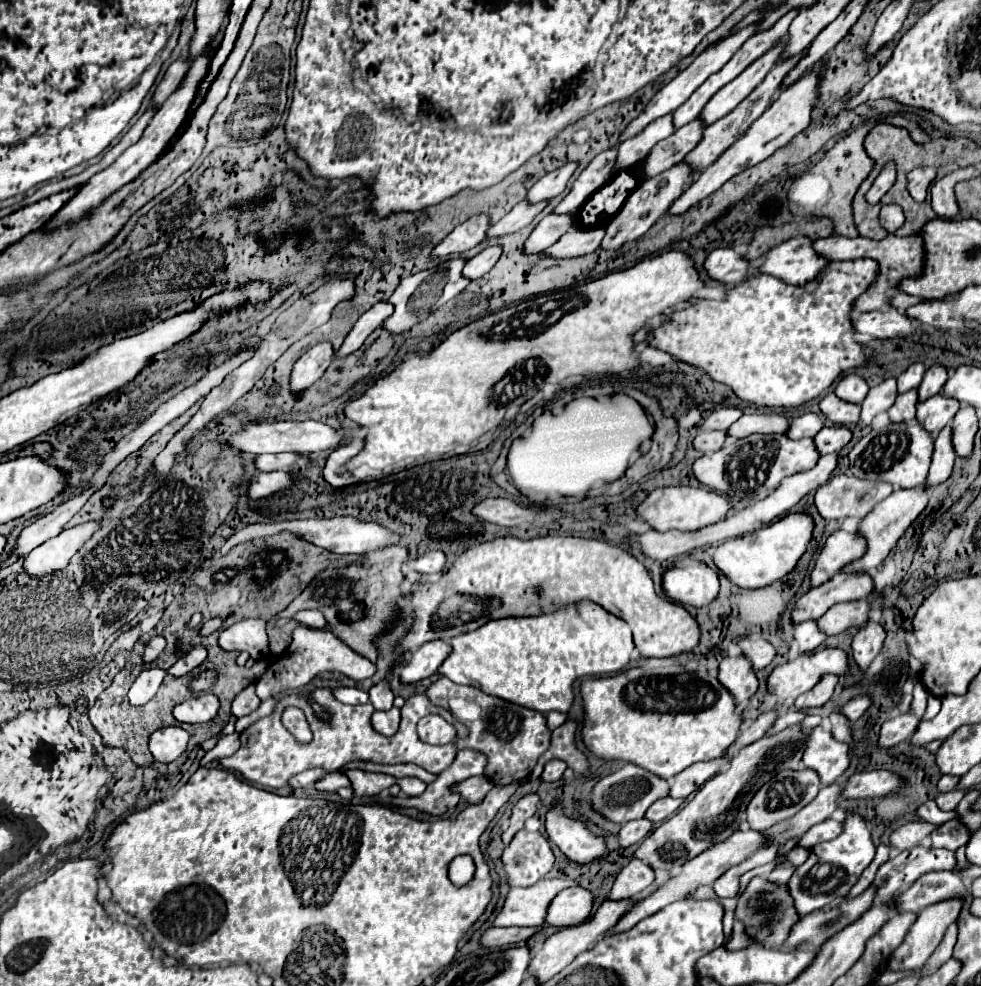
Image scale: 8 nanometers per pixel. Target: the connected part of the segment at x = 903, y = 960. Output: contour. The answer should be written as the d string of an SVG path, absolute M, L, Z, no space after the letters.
M952 899L952 901L940 901L936 905L928 905L928 909L922 909L918 913L916 923L908 931L902 945L892 953L888 967L890 969L920 969L924 961L932 955L940 939L944 937L944 931L950 923L956 921L960 915L964 901Z

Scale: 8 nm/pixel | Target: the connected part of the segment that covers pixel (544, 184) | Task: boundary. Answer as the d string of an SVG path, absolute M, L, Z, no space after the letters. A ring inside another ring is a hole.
M568 161L562 167L558 167L552 173L546 173L542 179L538 179L534 183L534 187L528 191L528 201L530 203L538 203L542 199L552 199L556 195L560 195L566 189L568 179L572 177L572 173L576 171L578 163L576 161Z

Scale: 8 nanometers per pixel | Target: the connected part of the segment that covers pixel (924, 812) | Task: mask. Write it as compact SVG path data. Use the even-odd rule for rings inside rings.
M926 801L918 811L916 811L916 819L924 819L932 825L942 825L950 819L958 819L958 813L952 811L952 813L944 813L938 809L938 805L934 801Z

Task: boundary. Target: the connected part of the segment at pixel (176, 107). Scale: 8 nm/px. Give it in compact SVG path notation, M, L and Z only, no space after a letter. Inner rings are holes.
M212 53L198 57L190 71L188 77L180 83L180 87L164 101L164 105L158 109L158 113L154 115L154 119L150 121L150 125L146 127L144 135L140 137L138 143L134 143L132 147L128 147L106 171L96 173L84 187L80 187L80 191L76 193L76 197L72 197L72 201L68 201L68 205L64 205L64 209L60 209L60 213L56 213L56 217L52 217L52 221L48 221L48 225L60 225L60 221L72 221L72 217L80 217L80 213L88 213L88 209L92 209L92 205L98 205L100 201L104 201L104 197L108 197L108 193L114 193L116 189L120 189L122 185L126 185L128 181L132 181L132 177L138 177L168 145L170 137L176 133L176 129L182 125L182 121L186 119L186 111L194 99L194 93L198 89L198 83L206 77L208 73L208 63L210 63Z

